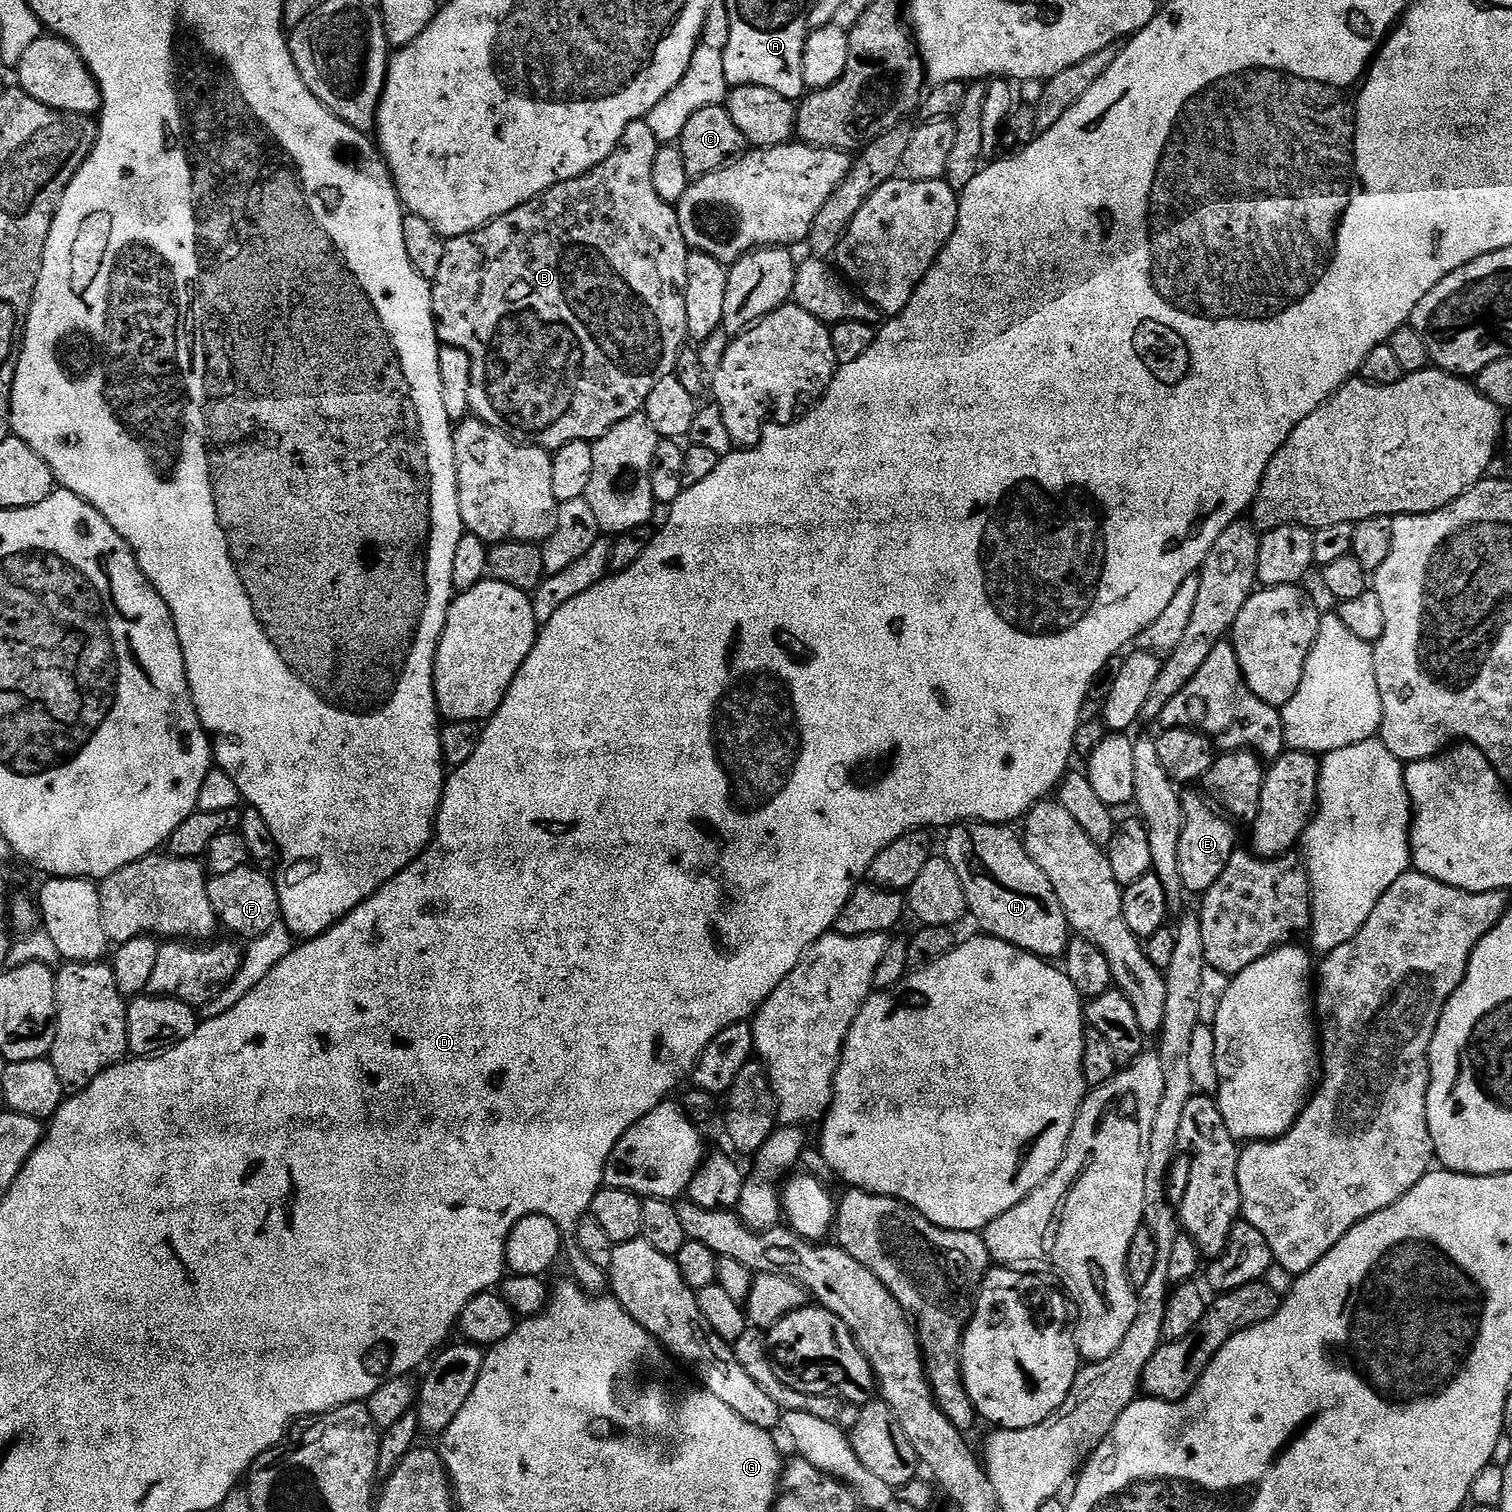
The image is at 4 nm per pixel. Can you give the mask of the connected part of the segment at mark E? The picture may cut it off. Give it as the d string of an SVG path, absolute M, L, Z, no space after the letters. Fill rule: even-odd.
M1196 790L1185 791L1182 796L1184 830L1180 839L1178 868L1182 874L1185 889L1189 893L1203 894L1210 890L1210 886L1214 886L1214 882L1218 882L1218 878L1222 878L1222 872L1226 870L1230 858L1238 851L1237 825L1223 812L1213 807L1199 791L1198 793L1192 791Z

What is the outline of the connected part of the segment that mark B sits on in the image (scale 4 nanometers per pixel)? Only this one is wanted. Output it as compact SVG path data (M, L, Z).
M647 119L630 122L616 149L586 174L547 188L530 202L502 214L470 234L444 240L442 262L438 266L438 274L430 284L436 339L441 345L457 348L468 355L468 407L471 415L494 426L517 444L535 444L537 448L555 450L570 442L600 440L618 422L641 411L646 398L650 398L650 390L654 390L659 380L673 375L676 371L676 355L685 347L688 334L682 285L686 278L686 258L690 249L682 238L675 207L658 198L654 190L652 171L657 147L658 141L654 134L650 134Z

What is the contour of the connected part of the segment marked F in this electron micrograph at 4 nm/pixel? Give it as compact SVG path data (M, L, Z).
M245 866L238 870L233 870L230 874L221 876L212 876L208 881L208 893L210 894L210 906L214 906L214 914L221 925L224 924L233 932L231 935L244 936L245 941L258 938L270 930L270 926L281 923L280 914L280 890L275 879L271 880L267 871L261 870L255 866Z

